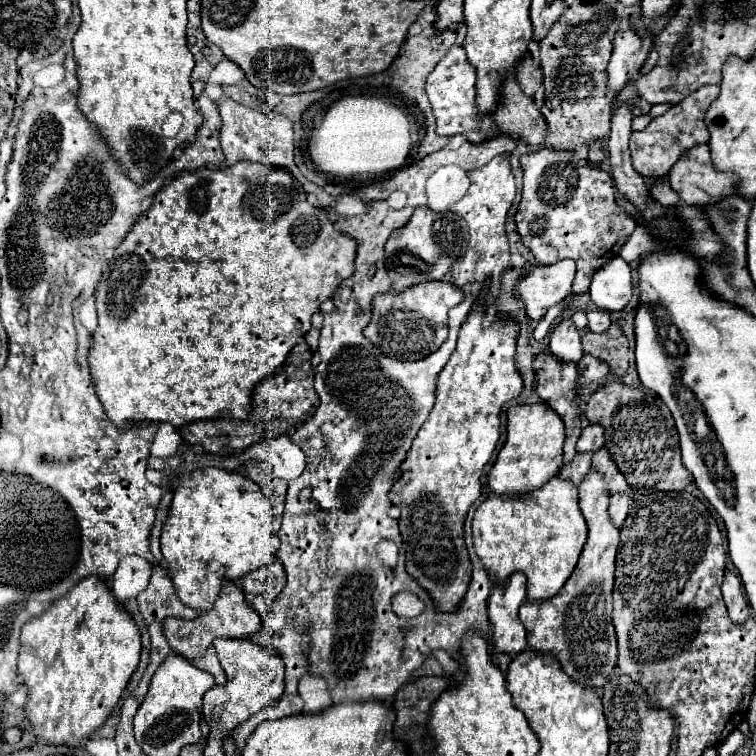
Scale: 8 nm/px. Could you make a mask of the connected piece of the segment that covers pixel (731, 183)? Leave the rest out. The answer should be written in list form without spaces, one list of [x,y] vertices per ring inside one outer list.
[[[706,144],[695,146],[692,150],[688,150],[678,162],[676,166],[670,170],[670,184],[672,188],[678,192],[678,196],[682,198],[682,202],[686,202],[688,206],[710,206],[716,204],[728,196],[736,194],[736,186],[738,186],[738,176],[736,174],[728,174],[728,172],[718,172],[712,166],[712,158],[710,158],[710,148]]]

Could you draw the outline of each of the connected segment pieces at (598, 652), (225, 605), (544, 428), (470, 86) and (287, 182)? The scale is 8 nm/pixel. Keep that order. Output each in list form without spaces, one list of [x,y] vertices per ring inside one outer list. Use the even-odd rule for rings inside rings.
[[[590,470],[580,484],[580,510],[590,534],[572,576],[556,596],[548,600],[524,600],[520,606],[520,620],[528,632],[528,646],[536,652],[552,652],[570,678],[590,688],[602,688],[604,682],[608,682],[618,656],[612,624],[612,588],[620,528],[612,524],[608,506],[610,490],[602,474]]]
[[[224,580],[218,598],[214,602],[214,608],[206,614],[200,614],[194,620],[182,620],[182,618],[166,618],[164,620],[164,634],[168,638],[168,644],[172,646],[172,650],[180,656],[184,656],[192,666],[206,670],[214,676],[216,684],[224,684],[226,682],[226,674],[218,664],[216,652],[212,642],[216,638],[248,638],[254,632],[258,632],[262,628],[262,618],[258,616],[258,612],[252,610],[252,606],[246,602],[244,592],[240,586],[236,586],[232,580]]]
[[[532,402],[532,404],[510,406],[506,442],[488,478],[490,490],[498,496],[518,496],[544,486],[552,476],[558,474],[562,466],[564,438],[566,438],[564,422],[548,404]]]
[[[452,46],[450,52],[436,64],[426,80],[426,92],[430,98],[430,106],[436,118],[436,134],[438,136],[466,136],[472,144],[482,144],[498,136],[498,126],[490,116],[480,118],[476,108],[476,68],[468,62],[464,50],[460,46]]]
[[[236,162],[234,166],[218,170],[204,168],[196,172],[182,172],[168,186],[156,192],[152,206],[140,216],[140,220],[132,226],[124,242],[114,250],[114,258],[110,260],[106,272],[102,274],[94,294],[98,310],[98,328],[92,334],[88,364],[92,382],[96,386],[96,394],[108,418],[120,430],[124,430],[128,424],[140,424],[140,422],[168,422],[174,428],[180,428],[194,420],[210,420],[226,416],[238,420],[248,418],[254,386],[264,378],[270,378],[276,372],[276,368],[286,360],[288,352],[298,342],[304,340],[306,332],[310,330],[312,314],[320,308],[324,300],[332,298],[342,280],[354,274],[354,258],[356,258],[356,240],[352,240],[342,232],[336,232],[328,216],[320,208],[306,202],[306,192],[284,170],[252,162]]]

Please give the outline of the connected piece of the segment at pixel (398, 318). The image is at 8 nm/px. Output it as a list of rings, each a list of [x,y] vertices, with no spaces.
[[[444,280],[420,282],[402,292],[388,290],[384,294],[376,294],[372,302],[372,320],[364,328],[364,336],[388,356],[400,360],[420,360],[442,346],[448,336],[448,310],[462,300],[464,292],[456,284]]]

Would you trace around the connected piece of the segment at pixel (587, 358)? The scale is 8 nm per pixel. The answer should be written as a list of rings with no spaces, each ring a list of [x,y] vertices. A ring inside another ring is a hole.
[[[584,354],[580,358],[580,386],[588,386],[592,382],[598,382],[600,378],[604,378],[608,374],[608,364],[590,356],[590,354]]]

